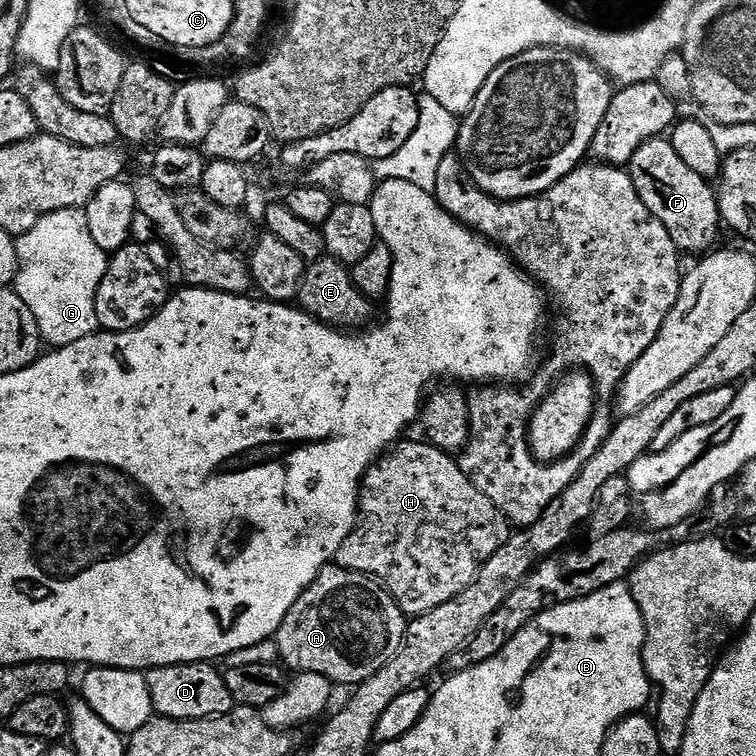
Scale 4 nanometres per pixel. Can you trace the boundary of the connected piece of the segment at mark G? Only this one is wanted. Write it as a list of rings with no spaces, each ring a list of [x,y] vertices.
[[[84,208],[54,210],[26,234],[15,237],[20,270],[14,291],[38,322],[41,341],[53,349],[65,348],[97,331],[96,295],[108,269],[109,253],[94,242]]]

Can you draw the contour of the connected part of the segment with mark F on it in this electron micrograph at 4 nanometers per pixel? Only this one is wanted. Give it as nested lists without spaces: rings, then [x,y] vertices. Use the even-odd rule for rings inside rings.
[[[657,138],[638,146],[634,158],[626,165],[626,171],[634,182],[634,190],[638,190],[638,198],[642,198],[642,202],[646,202],[646,210],[666,226],[680,253],[704,254],[717,247],[716,235],[722,229],[717,189],[694,174],[694,170],[678,158],[678,150],[674,150],[671,139]]]

